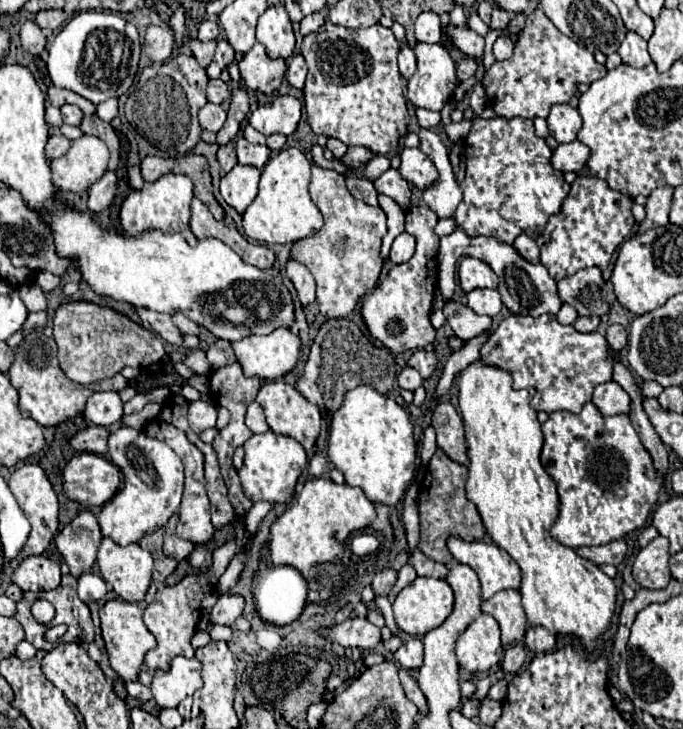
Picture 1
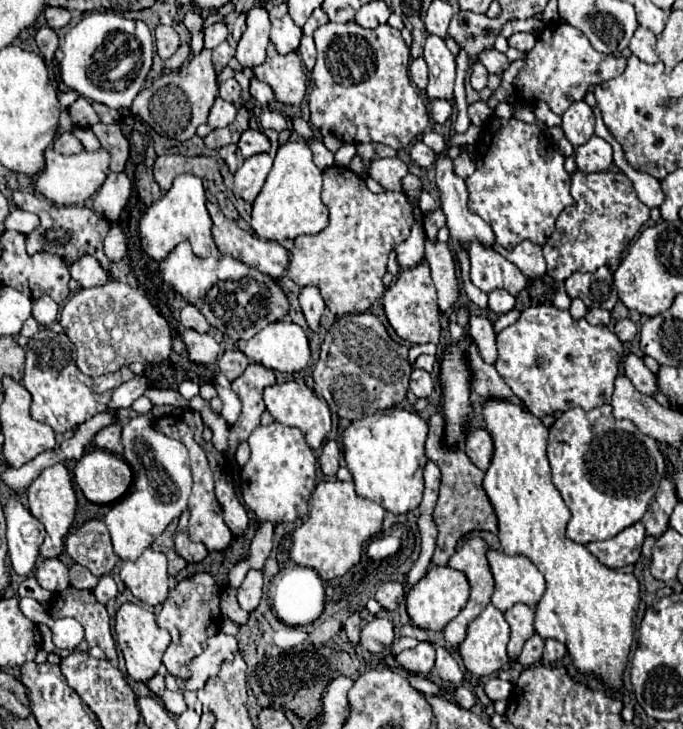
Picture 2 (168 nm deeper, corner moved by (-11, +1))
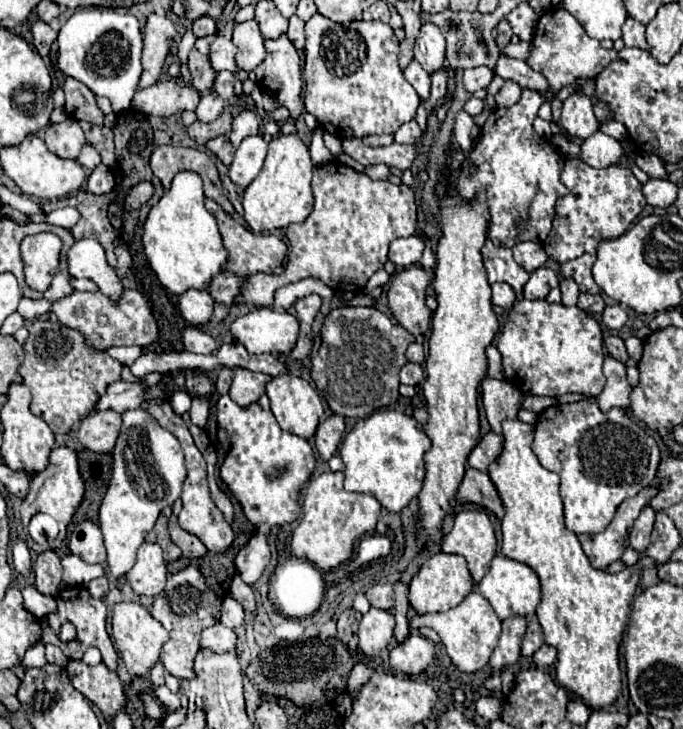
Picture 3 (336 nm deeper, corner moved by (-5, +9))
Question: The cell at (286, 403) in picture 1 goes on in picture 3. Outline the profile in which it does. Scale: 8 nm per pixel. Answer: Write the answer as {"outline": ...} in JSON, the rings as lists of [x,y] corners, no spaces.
{"outline":[[[279,374],[267,382],[271,412],[279,426],[295,436],[311,438],[317,430],[321,398],[307,380],[291,374]]]}

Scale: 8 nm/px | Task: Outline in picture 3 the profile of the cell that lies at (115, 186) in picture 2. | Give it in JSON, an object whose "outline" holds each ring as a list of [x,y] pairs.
{"outline":[[[99,164],[91,172],[91,176],[87,178],[87,190],[91,194],[97,194],[97,196],[99,194],[109,194],[109,192],[113,192],[113,188],[115,188],[115,176],[109,170],[109,166],[105,166],[105,164]]]}

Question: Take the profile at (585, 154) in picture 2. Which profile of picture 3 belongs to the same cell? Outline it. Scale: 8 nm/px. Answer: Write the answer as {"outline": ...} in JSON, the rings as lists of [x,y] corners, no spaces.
{"outline":[[[595,132],[593,136],[583,140],[579,158],[593,168],[607,168],[621,162],[627,150],[629,150],[629,144],[619,142],[603,132]]]}

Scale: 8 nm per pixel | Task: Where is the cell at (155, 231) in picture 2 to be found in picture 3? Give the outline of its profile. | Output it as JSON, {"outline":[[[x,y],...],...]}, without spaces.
{"outline":[[[191,170],[177,172],[171,188],[149,210],[149,216],[143,224],[145,256],[159,282],[173,294],[183,294],[189,288],[205,290],[209,276],[221,272],[227,262],[227,252],[221,244],[215,216],[207,212],[203,198],[203,182],[199,174]]]}

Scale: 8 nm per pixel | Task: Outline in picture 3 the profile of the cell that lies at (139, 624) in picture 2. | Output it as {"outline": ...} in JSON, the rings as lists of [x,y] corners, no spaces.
{"outline":[[[119,602],[113,608],[113,640],[115,640],[115,648],[123,656],[123,662],[127,666],[129,674],[145,676],[159,660],[159,652],[161,652],[165,640],[169,640],[169,632],[141,604]]]}

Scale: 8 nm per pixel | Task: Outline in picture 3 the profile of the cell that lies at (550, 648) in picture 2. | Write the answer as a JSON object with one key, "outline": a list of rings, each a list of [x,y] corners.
{"outline":[[[543,644],[535,654],[533,654],[533,660],[539,668],[549,668],[551,664],[557,662],[557,648],[549,646],[549,644]]]}

